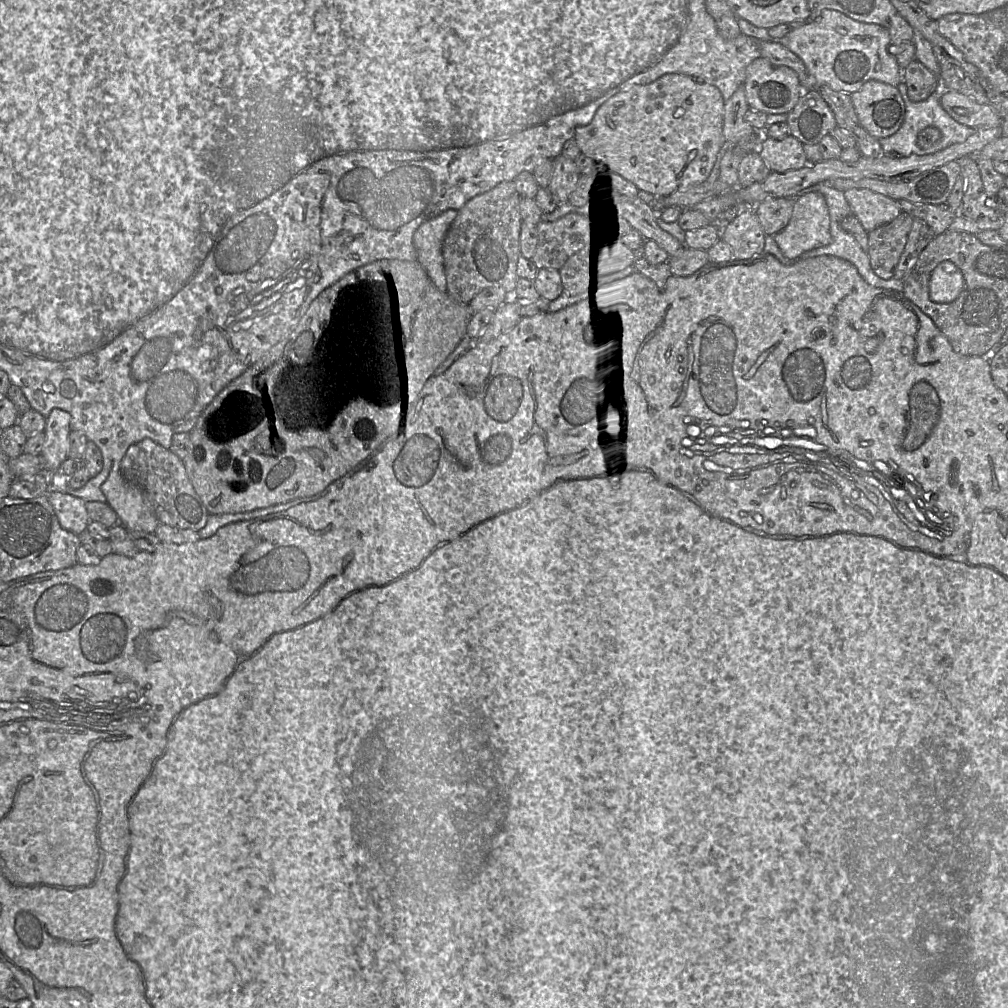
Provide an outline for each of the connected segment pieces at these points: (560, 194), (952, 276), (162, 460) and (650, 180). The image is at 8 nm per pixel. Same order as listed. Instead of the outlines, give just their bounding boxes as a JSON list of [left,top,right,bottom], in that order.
[[547,155,581,203],[929,261,964,302],[120,439,210,532],[573,74,727,197]]

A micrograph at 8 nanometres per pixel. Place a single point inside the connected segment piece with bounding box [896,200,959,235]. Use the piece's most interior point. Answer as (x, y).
(939, 217)

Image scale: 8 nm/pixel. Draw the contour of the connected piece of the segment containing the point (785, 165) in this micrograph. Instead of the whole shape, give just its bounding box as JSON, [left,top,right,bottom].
[756,137,808,173]

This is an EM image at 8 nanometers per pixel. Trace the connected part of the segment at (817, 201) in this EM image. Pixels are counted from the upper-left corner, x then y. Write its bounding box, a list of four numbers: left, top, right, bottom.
[774,192,832,260]

